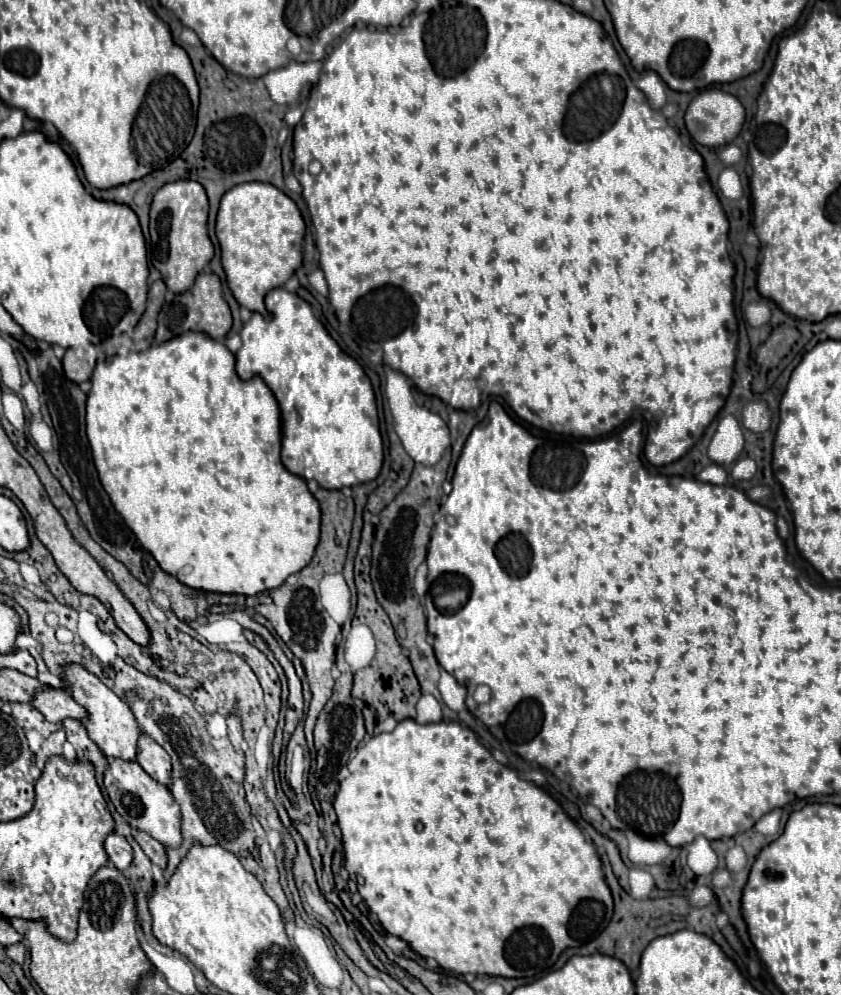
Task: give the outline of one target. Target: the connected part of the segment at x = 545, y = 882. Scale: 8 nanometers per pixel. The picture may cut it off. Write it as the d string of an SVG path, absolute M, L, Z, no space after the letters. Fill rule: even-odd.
M407 718L399 722L393 732L377 734L365 746L361 746L355 758L349 762L349 772L349 778L341 782L341 788L333 802L337 812L337 824L343 832L345 868L349 876L357 880L357 890L361 898L367 902L369 910L377 914L385 930L411 944L411 948L423 958L433 958L439 962L441 968L457 974L541 978L551 972L553 964L565 948L581 946L597 938L609 924L613 916L613 896L605 882L595 844L585 840L581 828L545 790L541 790L529 780L519 778L517 770L499 764L493 758L491 750L477 740L471 728L453 720L417 724L415 720ZM417 822L423 822L423 830L415 828Z

